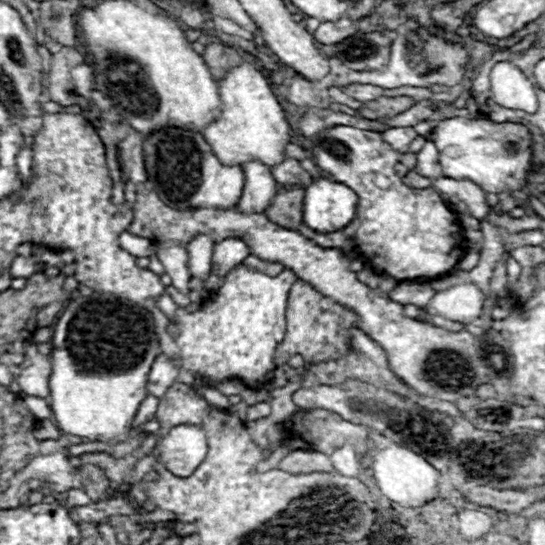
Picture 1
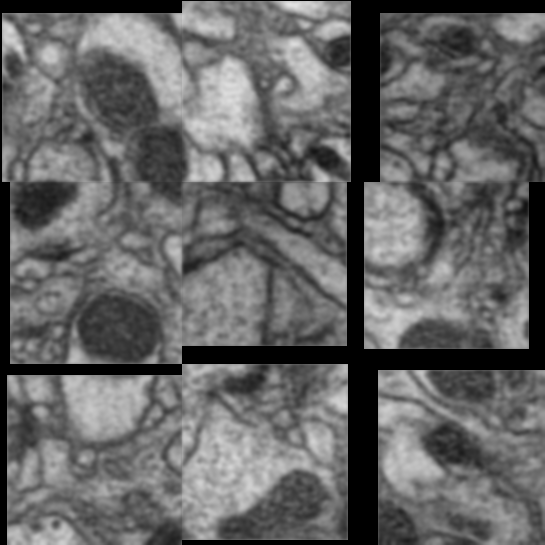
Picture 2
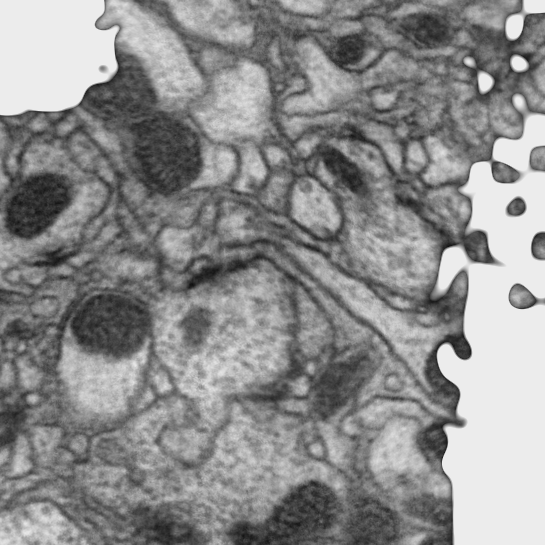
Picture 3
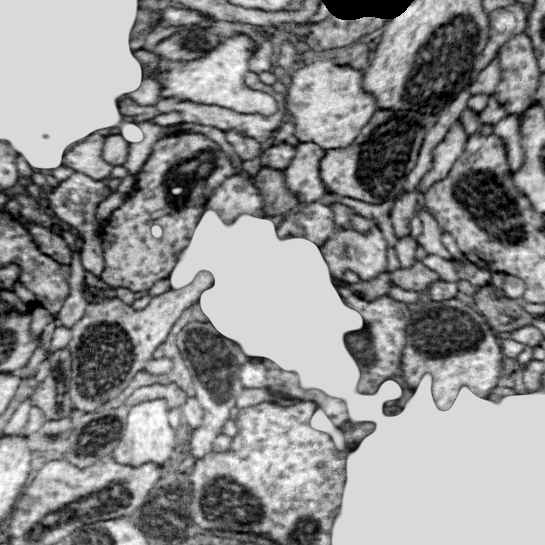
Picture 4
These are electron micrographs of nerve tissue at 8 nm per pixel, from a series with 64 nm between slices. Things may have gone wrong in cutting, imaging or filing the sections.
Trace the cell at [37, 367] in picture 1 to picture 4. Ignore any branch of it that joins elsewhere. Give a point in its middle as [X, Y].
[533, 374]

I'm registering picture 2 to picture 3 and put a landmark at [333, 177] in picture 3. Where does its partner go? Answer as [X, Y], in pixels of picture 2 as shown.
[328, 178]

